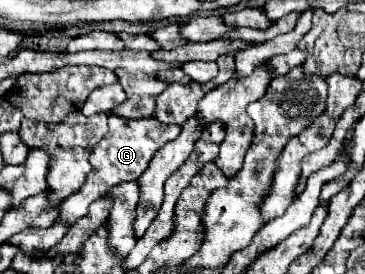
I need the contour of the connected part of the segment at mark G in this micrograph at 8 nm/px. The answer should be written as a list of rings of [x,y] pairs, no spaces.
[[[110,115],[108,117],[108,133],[100,139],[100,143],[94,145],[90,165],[92,171],[88,173],[84,185],[76,191],[76,195],[66,197],[64,205],[60,205],[60,217],[58,221],[64,221],[66,225],[74,225],[80,217],[88,213],[88,205],[102,197],[112,185],[118,185],[120,181],[134,181],[138,179],[144,169],[148,167],[154,153],[164,147],[168,141],[172,141],[176,135],[180,135],[178,125],[164,125],[152,119],[120,119]]]

